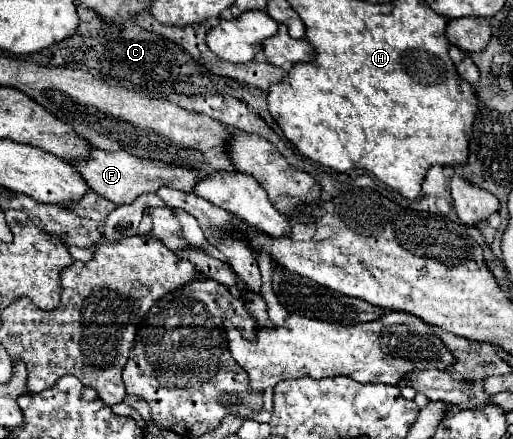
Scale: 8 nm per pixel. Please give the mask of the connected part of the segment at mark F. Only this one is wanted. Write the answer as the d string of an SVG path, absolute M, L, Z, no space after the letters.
M91 146L89 152L91 152L89 160L77 160L77 162L73 162L73 166L81 172L81 176L85 178L85 182L89 184L89 188L93 192L111 200L115 206L133 204L137 196L147 194L147 192L157 192L161 186L169 186L169 188L175 188L181 192L193 192L195 184L205 178L205 174L201 174L201 172L191 172L187 168L163 164L159 160L137 158L123 150L121 152L103 152L103 150L97 150Z

